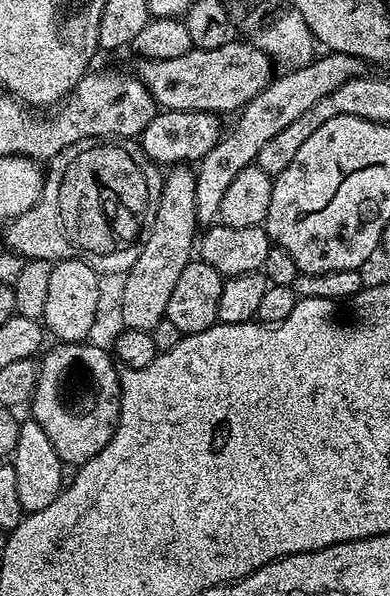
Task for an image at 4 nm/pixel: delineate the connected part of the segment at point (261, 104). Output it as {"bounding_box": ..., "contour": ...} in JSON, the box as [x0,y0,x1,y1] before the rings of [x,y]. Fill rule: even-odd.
{"bounding_box":[194,52,368,226],"contour":[[[327,52],[325,56],[315,56],[307,65],[286,71],[283,77],[275,76],[270,85],[264,87],[264,91],[260,91],[256,99],[252,99],[233,118],[234,126],[231,129],[229,126],[223,132],[216,147],[212,147],[212,151],[208,151],[208,155],[197,162],[194,177],[199,226],[209,226],[218,217],[220,202],[224,200],[224,191],[228,191],[228,183],[232,183],[232,179],[236,179],[236,175],[240,175],[244,167],[257,162],[260,147],[264,147],[268,139],[280,135],[280,131],[284,131],[288,123],[296,123],[296,119],[300,119],[300,115],[304,115],[304,111],[312,107],[312,103],[320,103],[320,99],[332,95],[336,87],[344,87],[344,83],[352,79],[367,76],[368,65],[361,57],[331,52]]]}

